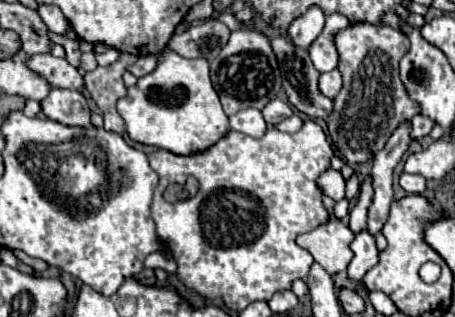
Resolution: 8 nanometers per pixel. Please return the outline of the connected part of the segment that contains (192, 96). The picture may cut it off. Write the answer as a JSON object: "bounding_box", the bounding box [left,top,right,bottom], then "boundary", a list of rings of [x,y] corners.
{"bounding_box":[118,49,228,155],"boundary":[[[164,49],[164,61],[150,73],[138,79],[134,87],[128,89],[128,95],[118,101],[118,113],[126,123],[130,139],[168,149],[176,155],[190,155],[194,151],[204,151],[214,145],[228,131],[228,117],[222,111],[220,97],[216,95],[210,83],[210,67],[206,59],[186,59],[170,49]]]}

